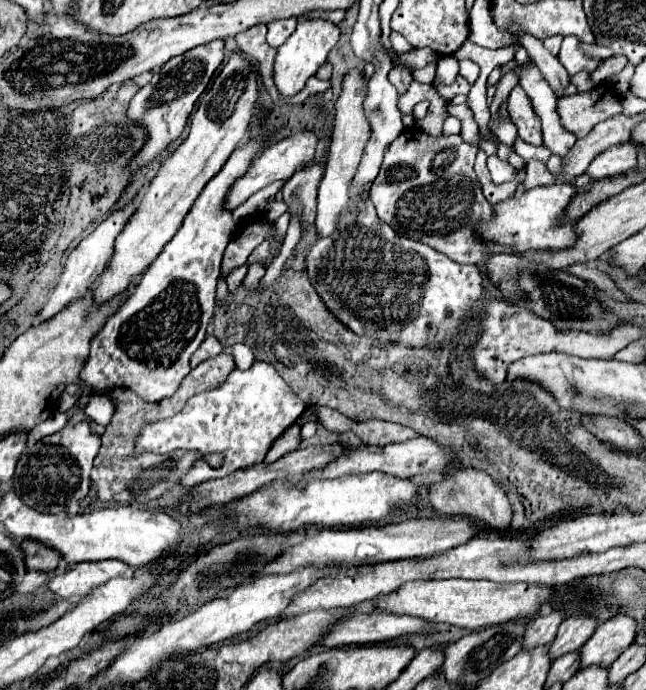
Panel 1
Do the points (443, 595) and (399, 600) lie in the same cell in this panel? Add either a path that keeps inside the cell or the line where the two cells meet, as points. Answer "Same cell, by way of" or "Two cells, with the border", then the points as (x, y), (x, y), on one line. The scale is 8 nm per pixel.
Same cell, by way of (440, 606)

